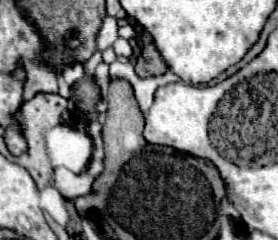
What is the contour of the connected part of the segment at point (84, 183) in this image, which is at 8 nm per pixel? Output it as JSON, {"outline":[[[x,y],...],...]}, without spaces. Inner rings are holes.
{"outline":[[[58,168],[56,170],[56,188],[60,190],[62,196],[74,200],[78,196],[86,196],[86,194],[92,194],[92,186],[94,186],[94,180],[96,176],[90,176],[88,172],[82,172],[82,174],[72,174],[70,170],[66,168]]]}

